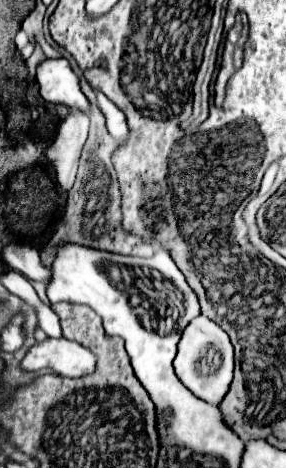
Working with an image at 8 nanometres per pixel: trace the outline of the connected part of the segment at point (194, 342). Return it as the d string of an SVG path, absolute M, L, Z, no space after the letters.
M201 315L193 319L181 337L175 359L175 373L193 395L207 403L219 405L233 379L233 345L229 335L209 317Z

